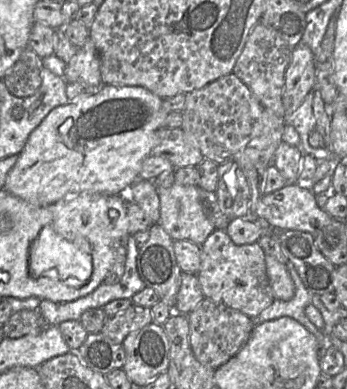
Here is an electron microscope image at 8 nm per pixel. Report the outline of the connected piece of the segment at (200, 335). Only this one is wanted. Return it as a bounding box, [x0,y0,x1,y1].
[187,298,255,370]

